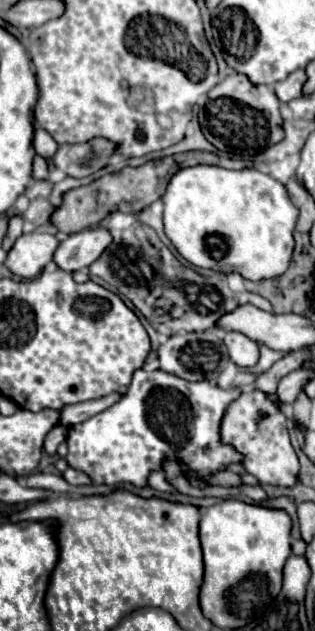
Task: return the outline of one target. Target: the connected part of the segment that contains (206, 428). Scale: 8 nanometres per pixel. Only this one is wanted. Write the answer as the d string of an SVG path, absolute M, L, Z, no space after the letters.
M136 369L132 373L128 389L112 407L86 419L80 425L68 427L66 461L70 467L88 473L92 477L92 483L96 485L104 483L108 487L116 487L126 481L130 481L136 487L144 487L148 473L152 469L160 469L166 457L176 457L176 461L188 463L188 467L198 473L212 473L224 469L224 465L240 461L240 455L232 447L220 443L220 419L228 403L232 403L232 399L236 399L238 395L240 391L224 391L210 381L186 381L176 375L168 375L166 371L160 369L156 371Z

